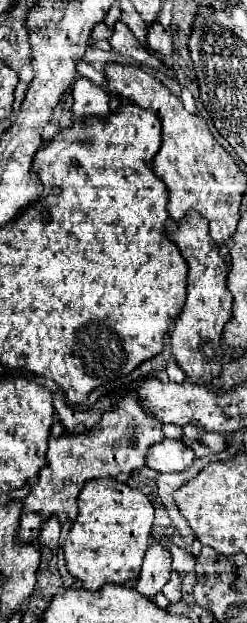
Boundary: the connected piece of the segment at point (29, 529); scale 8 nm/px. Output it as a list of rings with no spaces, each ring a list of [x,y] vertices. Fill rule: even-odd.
[[[121,396],[121,400],[117,400],[117,408],[113,408],[113,412],[105,412],[89,432],[83,432],[81,436],[63,434],[59,438],[49,438],[49,464],[41,470],[39,480],[31,484],[29,494],[23,498],[17,540],[23,544],[35,544],[41,526],[51,516],[57,516],[61,524],[73,522],[79,512],[77,496],[83,484],[95,478],[115,478],[121,472],[131,474],[133,470],[139,470],[145,464],[149,446],[163,440],[161,428],[163,424],[149,420],[149,416],[137,408],[137,400],[133,400],[133,396]]]

